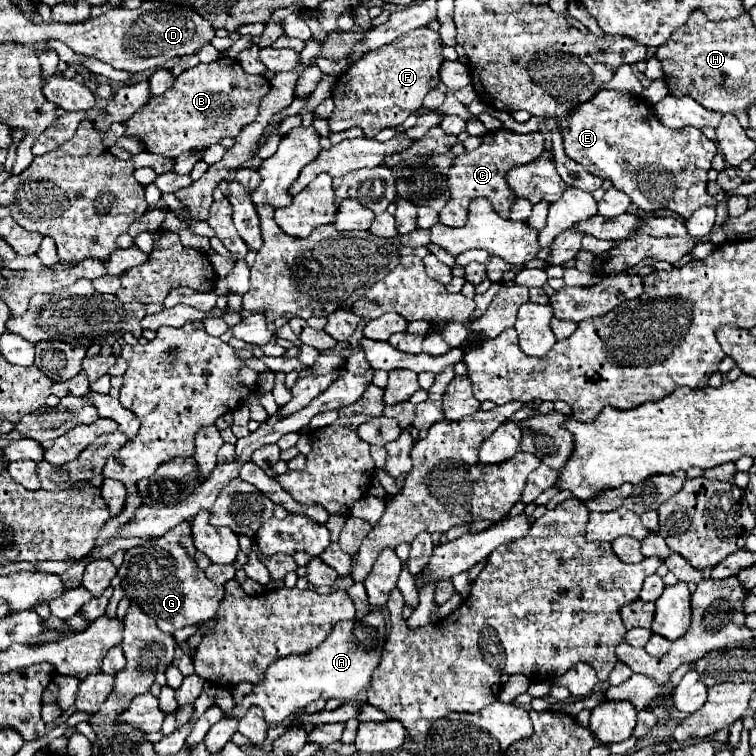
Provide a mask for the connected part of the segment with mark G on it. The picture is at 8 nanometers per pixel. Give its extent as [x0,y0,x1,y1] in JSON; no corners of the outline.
[118,520,224,634]

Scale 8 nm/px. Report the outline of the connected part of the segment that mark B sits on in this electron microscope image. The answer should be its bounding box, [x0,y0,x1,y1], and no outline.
[124,56,270,158]

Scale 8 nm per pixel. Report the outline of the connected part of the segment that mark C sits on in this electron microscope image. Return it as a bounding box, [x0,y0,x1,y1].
[440,128,544,226]

